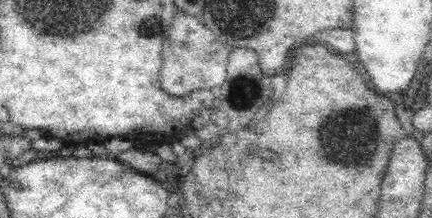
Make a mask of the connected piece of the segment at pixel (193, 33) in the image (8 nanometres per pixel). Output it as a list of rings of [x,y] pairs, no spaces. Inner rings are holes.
[[[174,17],[167,32],[161,49],[160,89],[172,96],[183,96],[200,89],[217,90],[226,77],[231,49],[224,49],[223,43],[205,25],[190,17]]]

